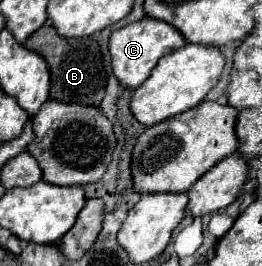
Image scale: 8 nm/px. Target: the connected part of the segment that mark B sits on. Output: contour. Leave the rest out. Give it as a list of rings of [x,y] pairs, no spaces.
[[[43,25],[23,45],[27,45],[27,49],[33,49],[45,57],[49,71],[51,71],[51,99],[57,99],[63,103],[99,107],[99,103],[103,101],[103,95],[105,95],[105,87],[107,87],[107,73],[105,73],[99,43],[95,39],[91,39],[91,37],[67,39],[67,37],[61,37],[53,29],[53,25]]]

